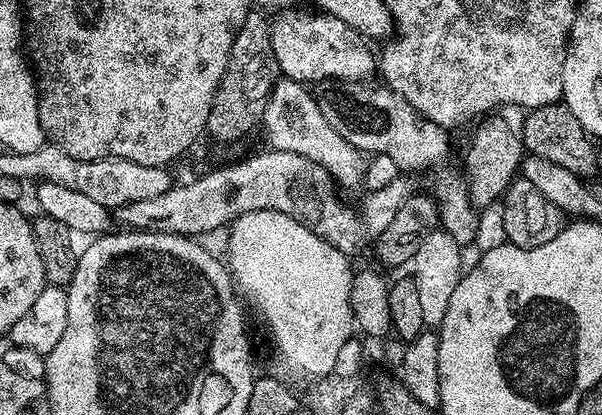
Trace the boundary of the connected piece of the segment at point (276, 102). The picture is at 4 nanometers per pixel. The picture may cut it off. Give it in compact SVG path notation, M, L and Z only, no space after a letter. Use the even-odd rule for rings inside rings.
M278 80L277 86L269 92L265 110L261 112L260 128L265 129L266 146L270 150L298 153L311 159L316 165L323 166L338 186L362 184L366 158L355 147L351 147L347 139L330 129L313 100L312 92L302 82Z

